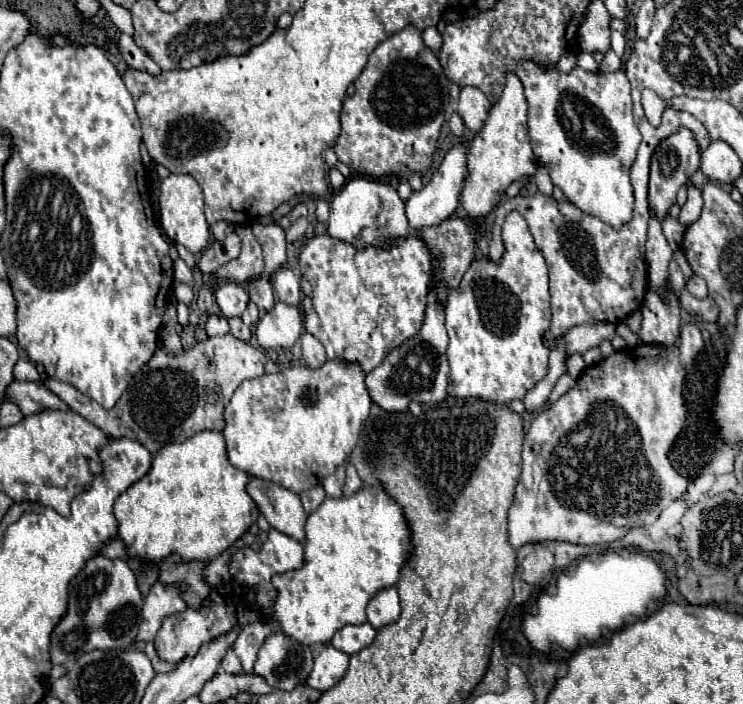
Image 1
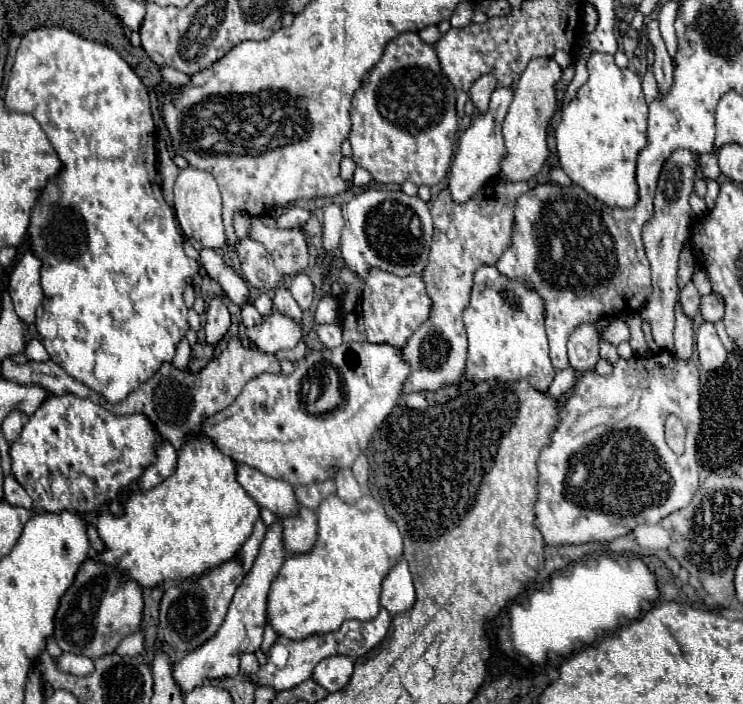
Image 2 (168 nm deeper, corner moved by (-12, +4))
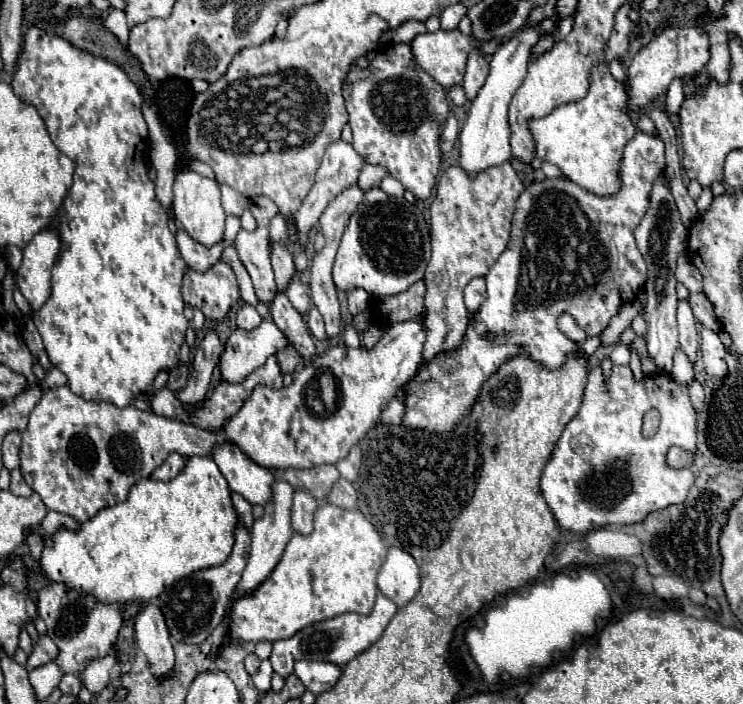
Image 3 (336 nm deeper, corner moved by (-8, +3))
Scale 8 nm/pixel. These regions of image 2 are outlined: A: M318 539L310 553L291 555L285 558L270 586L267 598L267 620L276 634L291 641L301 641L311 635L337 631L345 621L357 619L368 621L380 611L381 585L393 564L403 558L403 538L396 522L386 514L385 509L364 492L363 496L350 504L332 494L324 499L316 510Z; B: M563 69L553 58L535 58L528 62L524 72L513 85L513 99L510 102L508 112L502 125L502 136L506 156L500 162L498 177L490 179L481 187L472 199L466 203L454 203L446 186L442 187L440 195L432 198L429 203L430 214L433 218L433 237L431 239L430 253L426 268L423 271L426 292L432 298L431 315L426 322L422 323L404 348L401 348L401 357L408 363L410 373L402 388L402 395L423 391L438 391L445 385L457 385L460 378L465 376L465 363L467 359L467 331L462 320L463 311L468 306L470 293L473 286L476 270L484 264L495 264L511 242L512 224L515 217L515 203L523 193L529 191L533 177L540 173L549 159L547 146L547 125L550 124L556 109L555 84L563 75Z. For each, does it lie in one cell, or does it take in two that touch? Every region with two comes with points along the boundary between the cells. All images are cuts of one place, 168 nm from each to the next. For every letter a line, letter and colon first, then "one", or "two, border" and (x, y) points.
A: one
B: two, border (497, 177), (508, 182), (520, 180), (529, 182)

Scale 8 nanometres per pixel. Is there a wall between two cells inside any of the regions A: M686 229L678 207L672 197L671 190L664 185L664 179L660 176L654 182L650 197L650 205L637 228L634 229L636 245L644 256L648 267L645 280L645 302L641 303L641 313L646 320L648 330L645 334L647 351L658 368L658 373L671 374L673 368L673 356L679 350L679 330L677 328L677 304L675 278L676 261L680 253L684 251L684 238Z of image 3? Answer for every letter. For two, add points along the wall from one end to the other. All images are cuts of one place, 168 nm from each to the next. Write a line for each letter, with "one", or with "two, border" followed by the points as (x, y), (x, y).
A: one

